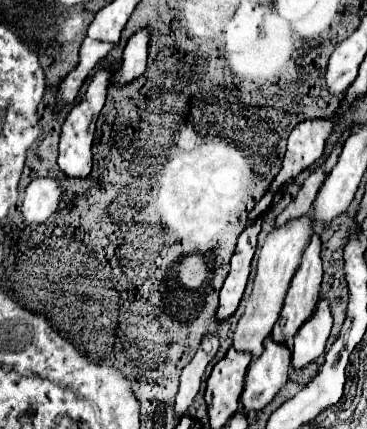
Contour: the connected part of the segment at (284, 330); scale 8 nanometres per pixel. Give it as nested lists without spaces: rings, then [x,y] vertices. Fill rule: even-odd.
[[[314,233],[308,247],[302,253],[302,263],[294,273],[282,313],[272,329],[274,341],[288,341],[296,335],[300,325],[314,313],[320,297],[322,261],[320,261],[320,237]]]

